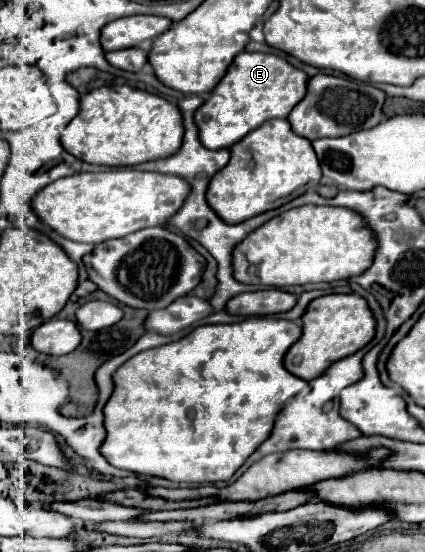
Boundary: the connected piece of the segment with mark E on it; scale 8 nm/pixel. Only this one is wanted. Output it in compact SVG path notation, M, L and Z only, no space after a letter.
M241 52L239 56L235 56L211 96L195 110L199 140L209 150L231 148L263 122L273 118L285 118L293 110L293 106L305 96L305 90L307 74L293 68L287 60L275 54Z

